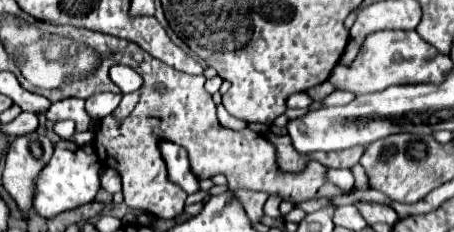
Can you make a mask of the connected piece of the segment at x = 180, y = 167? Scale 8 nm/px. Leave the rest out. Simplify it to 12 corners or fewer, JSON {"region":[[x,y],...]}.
{"region":[[159,143],[173,183],[197,193],[201,187],[189,169],[187,151],[175,143]]}

